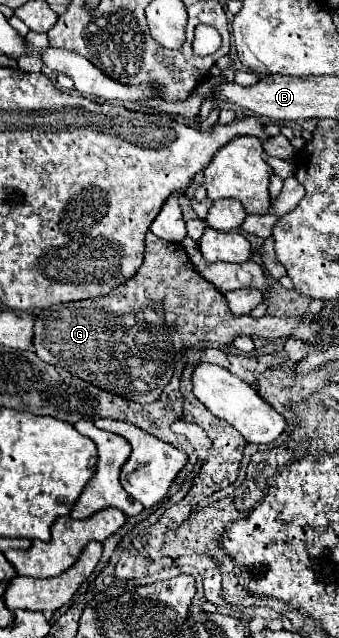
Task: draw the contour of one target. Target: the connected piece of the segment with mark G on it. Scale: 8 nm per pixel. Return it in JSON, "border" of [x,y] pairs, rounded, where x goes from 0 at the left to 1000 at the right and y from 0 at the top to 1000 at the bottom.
{"border":[[[442,362],[431,365],[431,397],[425,415],[407,422],[395,434],[348,447],[319,462],[283,469],[248,469],[224,475],[171,475],[136,484],[118,484],[100,500],[100,541],[94,550],[136,569],[171,572],[218,591],[242,591],[242,597],[265,597],[265,603],[295,603],[301,610],[354,619],[378,629],[437,635],[454,632],[478,610],[496,603],[519,566],[537,553],[584,538],[584,534],[637,534],[643,541],[678,541],[690,528],[732,525],[732,528],[773,528],[773,531],[814,531],[814,528],[867,528],[909,538],[938,538],[938,525],[950,522],[950,500],[944,497],[808,497],[779,494],[749,500],[726,497],[684,497],[661,462],[590,434],[560,412],[537,384],[513,384],[454,371]]]}

